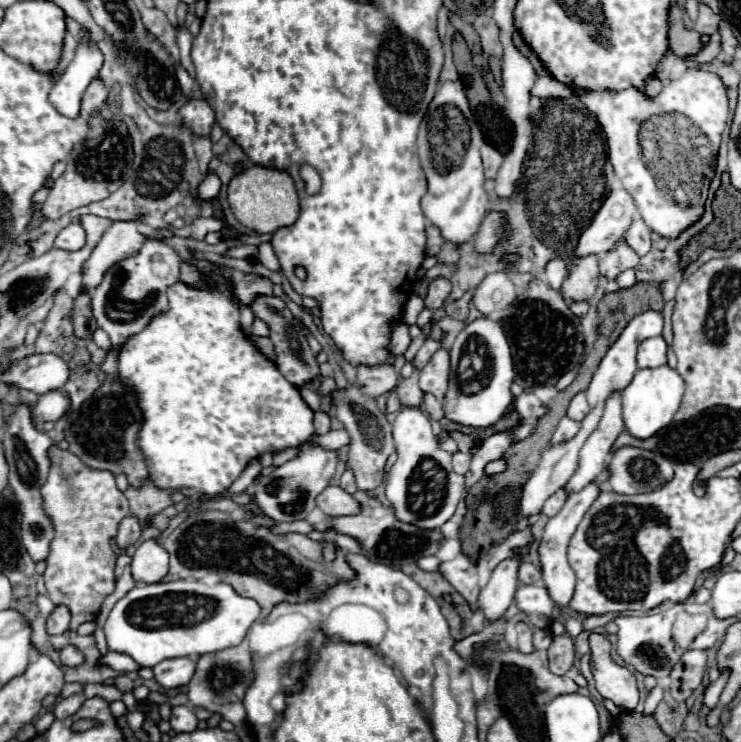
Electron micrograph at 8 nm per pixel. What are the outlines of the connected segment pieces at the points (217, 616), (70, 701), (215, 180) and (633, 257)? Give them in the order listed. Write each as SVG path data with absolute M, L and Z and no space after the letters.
M198 580L156 582L142 588L136 586L120 598L110 610L104 632L108 650L126 654L136 664L152 668L164 658L198 658L240 644L258 614L260 606L256 600L236 594L224 582L214 586Z
M74 694L74 696L68 696L68 698L60 698L56 704L54 704L54 708L52 708L52 714L56 716L56 718L68 718L68 716L72 716L80 706L82 706L82 702L84 702L84 696L82 694Z
M206 174L204 182L198 186L198 194L200 194L200 198L204 198L204 200L212 200L212 198L216 198L220 186L222 186L222 184L220 184L220 178L218 178L216 174Z
M620 242L616 250L600 256L600 274L614 282L624 270L636 268L638 260L638 254L632 248L628 248L626 242Z

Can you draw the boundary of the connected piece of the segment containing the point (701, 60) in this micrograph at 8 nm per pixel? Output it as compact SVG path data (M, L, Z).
M714 32L714 34L710 36L710 44L708 44L706 48L702 48L702 50L700 50L698 54L694 54L694 56L686 56L686 60L692 60L692 62L696 62L696 64L708 64L708 62L712 62L718 54L720 54L720 34Z

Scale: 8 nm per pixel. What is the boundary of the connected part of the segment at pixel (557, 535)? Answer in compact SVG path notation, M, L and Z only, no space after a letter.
M604 470L598 476L598 480L594 480L590 486L582 488L578 494L570 494L568 500L566 500L566 504L562 506L562 510L554 518L550 518L550 522L544 528L542 540L538 544L538 556L540 556L540 564L542 564L542 582L544 582L544 586L546 586L548 594L550 594L550 598L558 606L568 606L568 602L572 598L572 592L574 592L574 584L576 584L576 576L574 576L574 572L572 572L572 568L568 566L568 560L566 560L568 542L574 536L574 530L578 528L578 524L582 522L586 510L596 500L596 496L600 492L600 486L604 486L606 478L608 478L608 470Z

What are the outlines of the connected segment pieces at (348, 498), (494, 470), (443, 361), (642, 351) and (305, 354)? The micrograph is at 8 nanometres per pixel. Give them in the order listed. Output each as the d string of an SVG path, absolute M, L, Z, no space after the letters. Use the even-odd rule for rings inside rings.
M328 486L318 498L316 504L332 518L358 514L358 500L352 494L346 494L338 486Z
M500 456L498 460L492 460L492 462L488 462L488 464L484 466L484 474L486 474L486 476L500 474L502 470L506 470L506 458L504 458L504 456Z
M438 350L432 356L432 360L420 370L420 388L442 400L448 390L448 374L450 374L448 352Z
M662 336L646 338L638 344L638 368L656 368L666 364L666 342Z
M254 296L252 304L250 304L250 310L254 312L256 318L260 318L260 320L264 320L268 324L270 340L272 340L274 350L276 350L276 366L278 366L278 370L282 372L282 376L288 382L292 382L294 386L302 386L310 378L318 376L318 362L312 356L312 350L308 346L306 334L302 332L298 320L292 316L292 312L288 310L288 306L284 304L282 298L276 298L276 296Z

